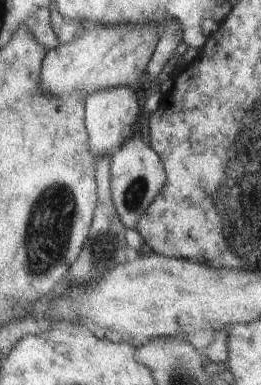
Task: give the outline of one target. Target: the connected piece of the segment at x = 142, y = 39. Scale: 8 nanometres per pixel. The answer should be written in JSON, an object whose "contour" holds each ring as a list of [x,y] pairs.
{"contour":[[[123,22],[115,26],[93,24],[82,28],[71,42],[63,42],[46,52],[39,76],[39,90],[43,90],[43,94],[62,96],[79,88],[85,98],[91,92],[105,88],[133,87],[143,72],[148,70],[160,32],[157,22]]]}

